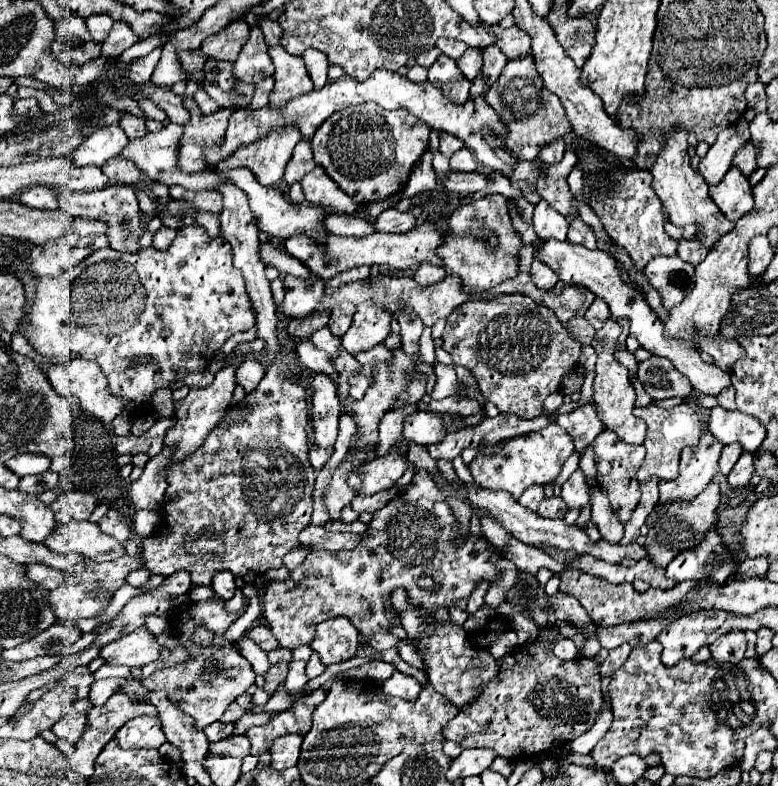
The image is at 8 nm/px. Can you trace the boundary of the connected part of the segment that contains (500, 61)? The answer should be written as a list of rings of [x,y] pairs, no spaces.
[[[498,46],[484,48],[484,66],[482,66],[482,72],[488,76],[488,86],[492,86],[498,80],[498,76],[500,76],[505,65],[506,56],[498,50]]]

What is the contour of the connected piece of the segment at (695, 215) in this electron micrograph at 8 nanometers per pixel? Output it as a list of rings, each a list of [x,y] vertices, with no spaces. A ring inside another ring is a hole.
[[[674,126],[674,130],[664,138],[664,146],[654,158],[654,164],[650,166],[650,174],[654,176],[652,188],[656,196],[660,198],[668,220],[676,226],[686,224],[702,224],[700,230],[700,244],[706,248],[712,248],[724,234],[728,234],[734,228],[734,222],[724,218],[724,214],[718,210],[714,200],[708,194],[708,184],[702,180],[702,176],[690,166],[688,156],[688,132],[682,126]]]

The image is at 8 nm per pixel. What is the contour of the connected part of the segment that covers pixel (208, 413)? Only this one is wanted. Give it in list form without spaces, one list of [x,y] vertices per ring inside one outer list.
[[[234,352],[230,358],[226,358],[224,366],[216,372],[216,378],[214,378],[214,382],[212,382],[210,386],[206,386],[206,388],[202,388],[202,390],[200,390],[200,388],[192,388],[192,390],[188,392],[188,396],[186,396],[182,402],[176,404],[174,416],[178,418],[178,422],[176,422],[176,426],[174,426],[172,430],[168,430],[166,440],[164,440],[166,446],[172,446],[172,444],[178,446],[176,454],[172,456],[172,464],[174,464],[174,462],[180,462],[182,458],[186,458],[186,454],[190,454],[190,452],[194,452],[196,448],[200,448],[202,442],[206,440],[206,436],[208,436],[208,434],[214,430],[214,426],[218,424],[218,420],[222,420],[226,408],[230,406],[232,392],[234,392],[234,388],[236,388],[236,370],[238,370],[238,366],[240,366],[244,360],[246,360],[244,354]]]

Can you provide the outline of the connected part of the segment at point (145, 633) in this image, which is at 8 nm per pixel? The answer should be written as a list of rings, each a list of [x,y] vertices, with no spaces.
[[[138,628],[100,650],[100,656],[108,660],[108,664],[124,664],[124,666],[146,666],[156,662],[164,652],[164,646],[156,642],[156,636],[150,634],[148,628]]]

